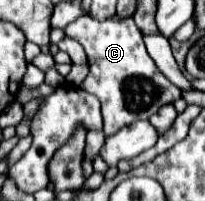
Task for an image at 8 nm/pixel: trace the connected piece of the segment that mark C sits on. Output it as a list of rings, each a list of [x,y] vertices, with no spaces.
[[[80,17],[66,27],[66,35],[76,39],[88,55],[90,73],[80,87],[98,95],[106,135],[113,135],[136,119],[148,119],[164,103],[174,103],[180,97],[180,89],[160,73],[156,63],[146,53],[142,33],[134,25],[134,19],[110,19],[100,23],[92,17]]]

